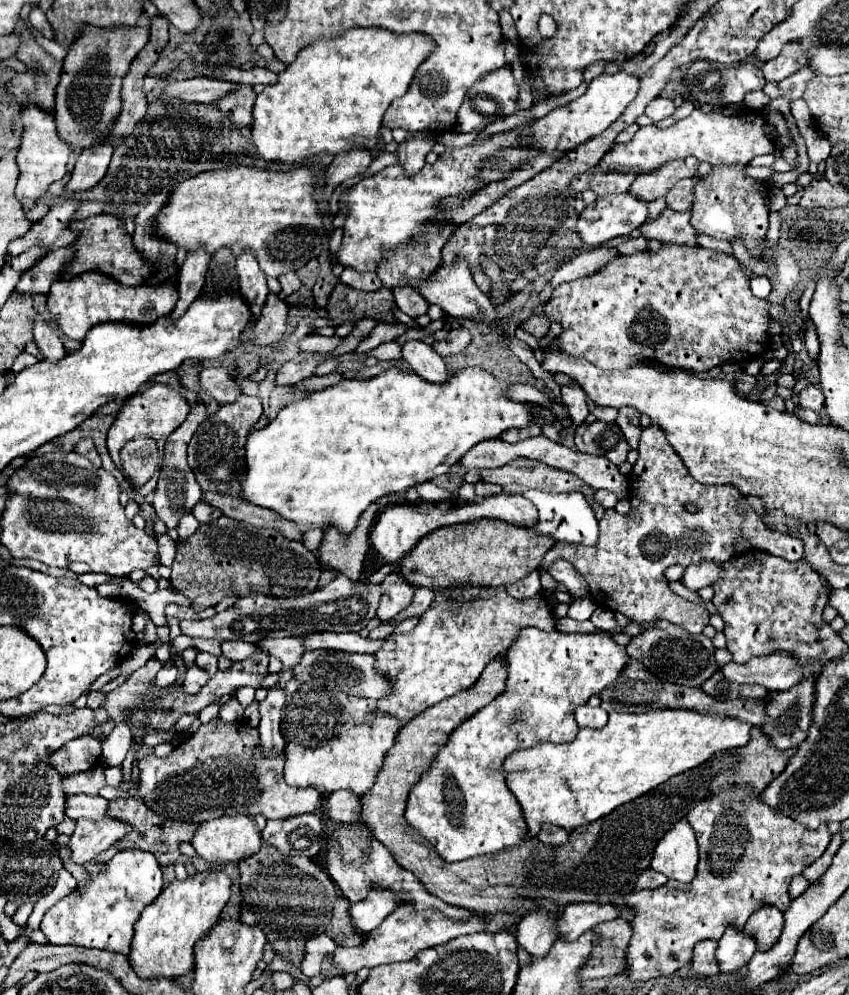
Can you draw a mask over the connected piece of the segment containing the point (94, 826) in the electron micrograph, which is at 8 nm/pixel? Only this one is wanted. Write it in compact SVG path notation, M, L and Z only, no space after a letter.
M105 814L99 820L79 818L77 828L69 840L71 860L75 864L89 862L91 858L107 850L111 844L121 840L127 834L127 830L129 828L125 826L125 822L119 822L117 818L111 818L109 814Z

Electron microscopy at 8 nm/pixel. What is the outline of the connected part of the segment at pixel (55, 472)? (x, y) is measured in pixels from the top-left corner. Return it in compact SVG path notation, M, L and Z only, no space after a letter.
M77 452L31 456L27 464L9 478L7 486L11 488L11 498L3 512L1 544L13 558L33 558L57 568L67 568L71 562L85 562L93 572L105 572L111 576L129 576L133 570L149 570L151 566L157 566L157 540L127 520L125 508L119 502L121 490L115 476L103 468L95 468L85 456Z

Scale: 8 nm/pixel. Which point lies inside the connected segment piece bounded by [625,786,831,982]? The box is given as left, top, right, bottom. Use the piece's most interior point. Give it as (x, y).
(748, 852)

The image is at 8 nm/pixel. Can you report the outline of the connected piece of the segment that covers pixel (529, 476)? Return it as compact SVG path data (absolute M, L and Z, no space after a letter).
M515 458L511 460L509 464L501 466L501 468L493 468L493 470L481 470L481 478L485 482L497 484L503 488L503 492L512 494L522 494L527 490L539 490L543 492L571 492L571 490L579 490L587 496L597 520L603 518L603 512L605 508L599 506L595 502L595 490L591 490L591 486L587 486L585 482L579 482L579 478L575 478L575 474L567 474L565 470L555 470L543 462L537 462L537 460L527 460L527 458Z

